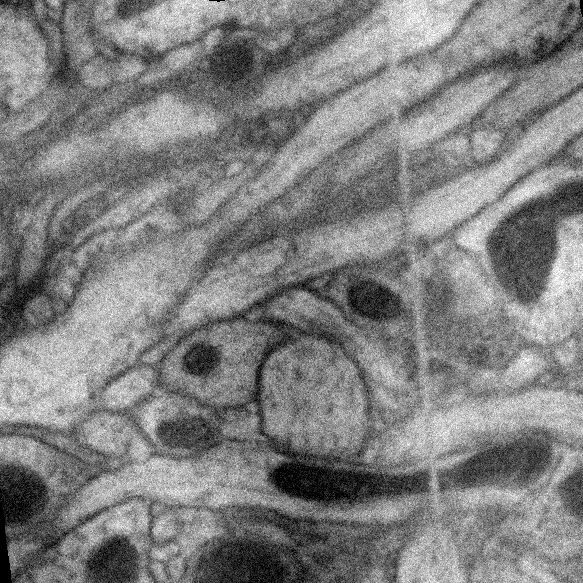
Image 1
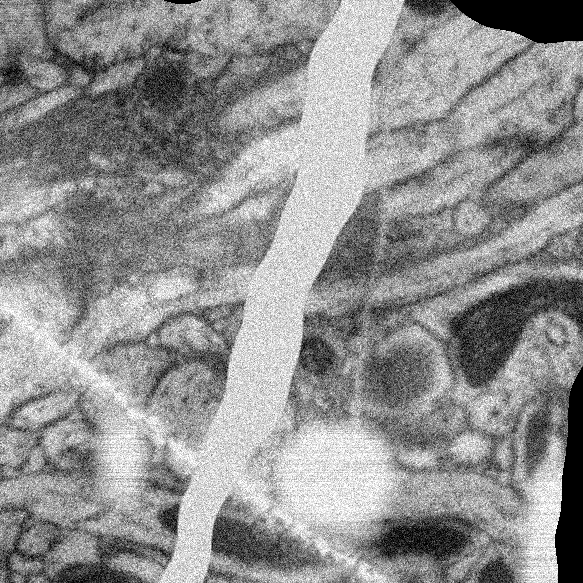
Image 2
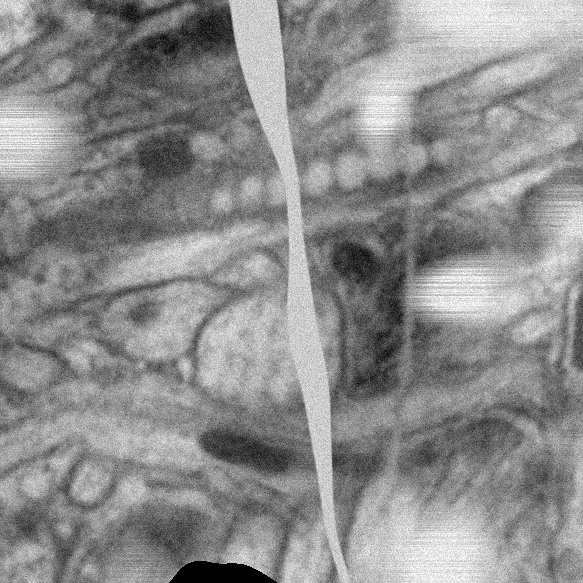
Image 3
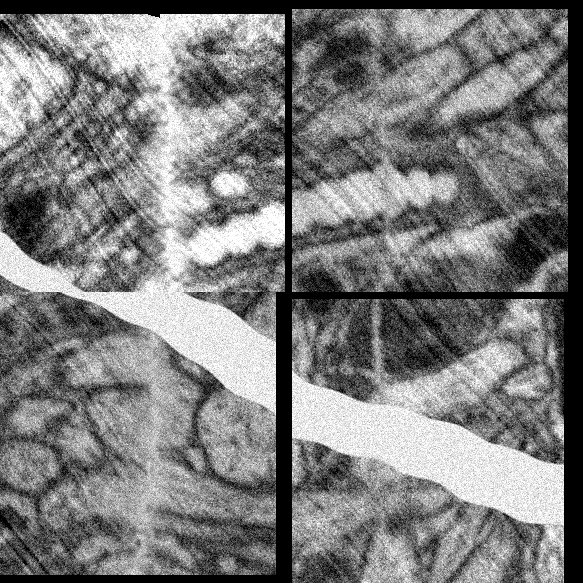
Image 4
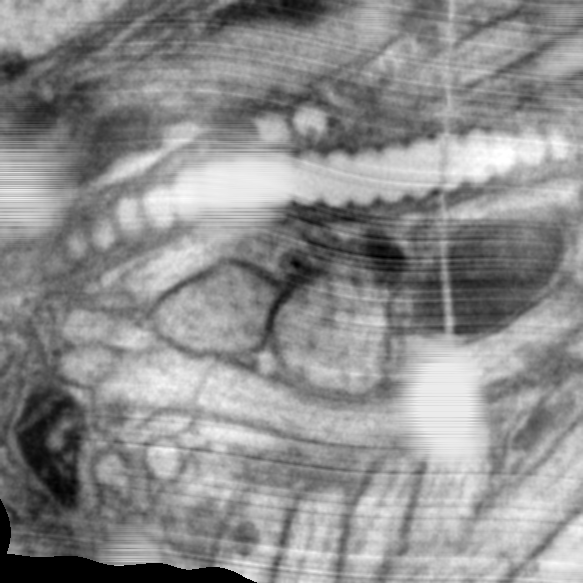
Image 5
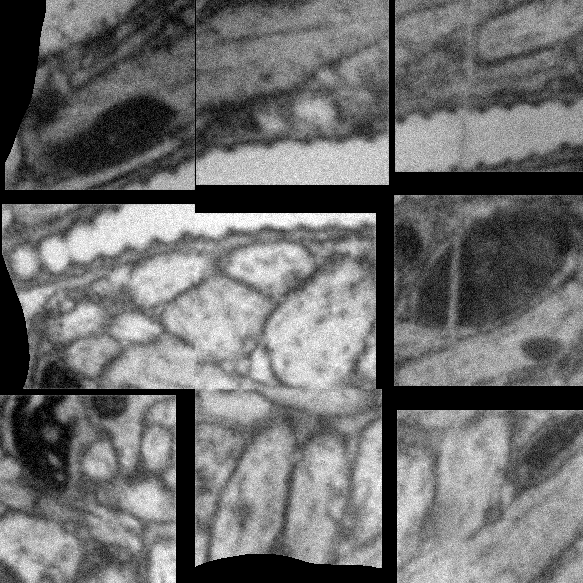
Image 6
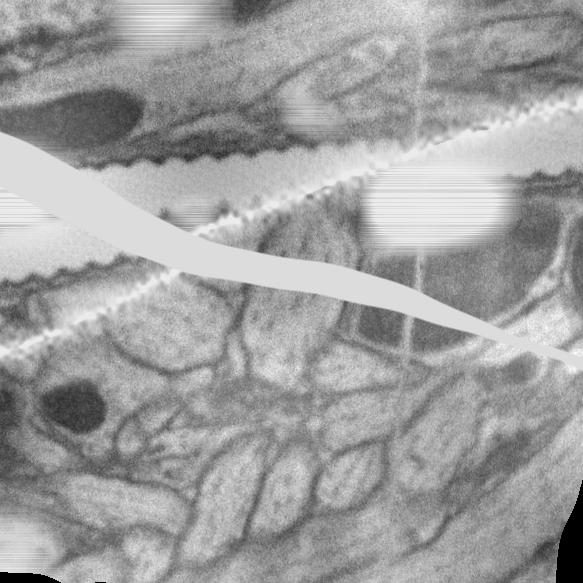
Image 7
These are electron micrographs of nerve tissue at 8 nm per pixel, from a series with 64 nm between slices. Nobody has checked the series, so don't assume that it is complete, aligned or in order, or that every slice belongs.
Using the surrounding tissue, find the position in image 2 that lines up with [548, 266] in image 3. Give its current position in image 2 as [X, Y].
[495, 387]

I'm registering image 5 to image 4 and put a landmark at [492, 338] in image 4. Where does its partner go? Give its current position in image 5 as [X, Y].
[544, 297]

